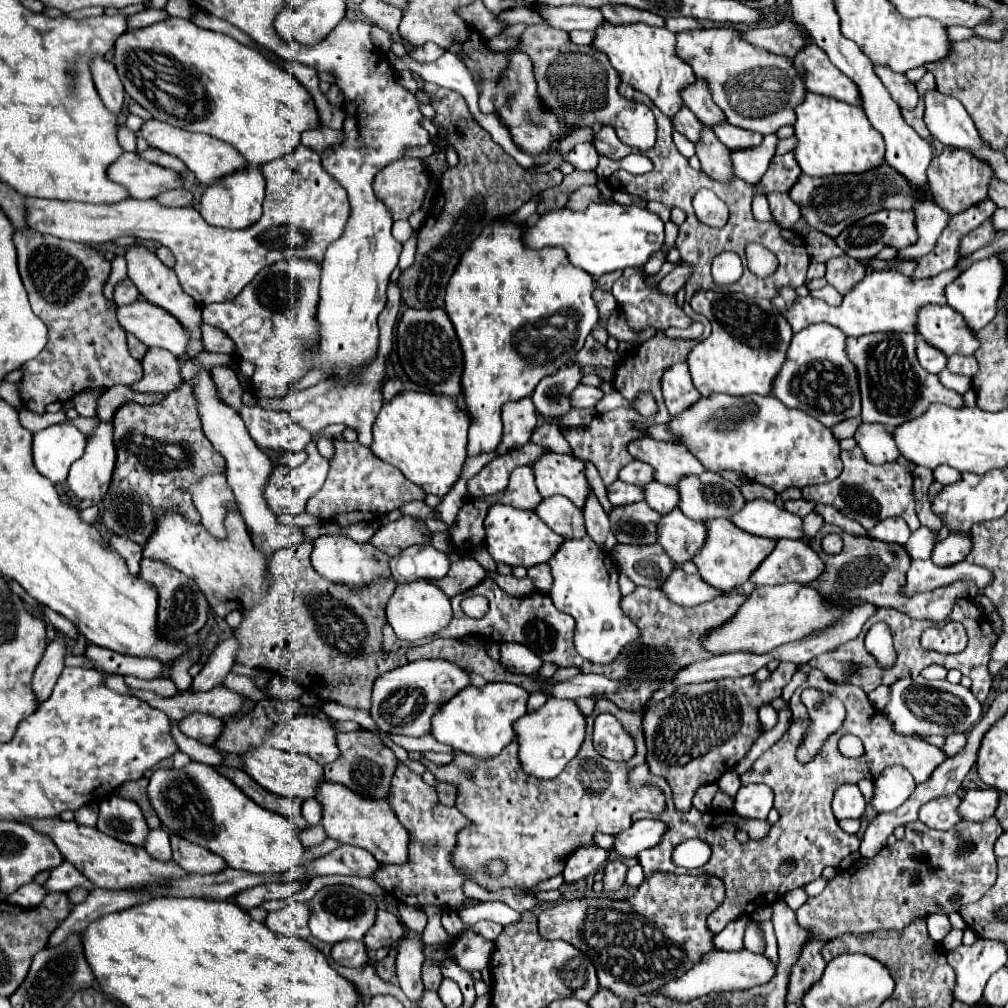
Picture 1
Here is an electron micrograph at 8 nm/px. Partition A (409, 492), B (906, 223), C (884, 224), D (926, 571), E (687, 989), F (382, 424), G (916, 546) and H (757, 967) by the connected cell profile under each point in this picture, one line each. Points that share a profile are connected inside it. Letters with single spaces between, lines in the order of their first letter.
A
B C
D
E H
F
G

